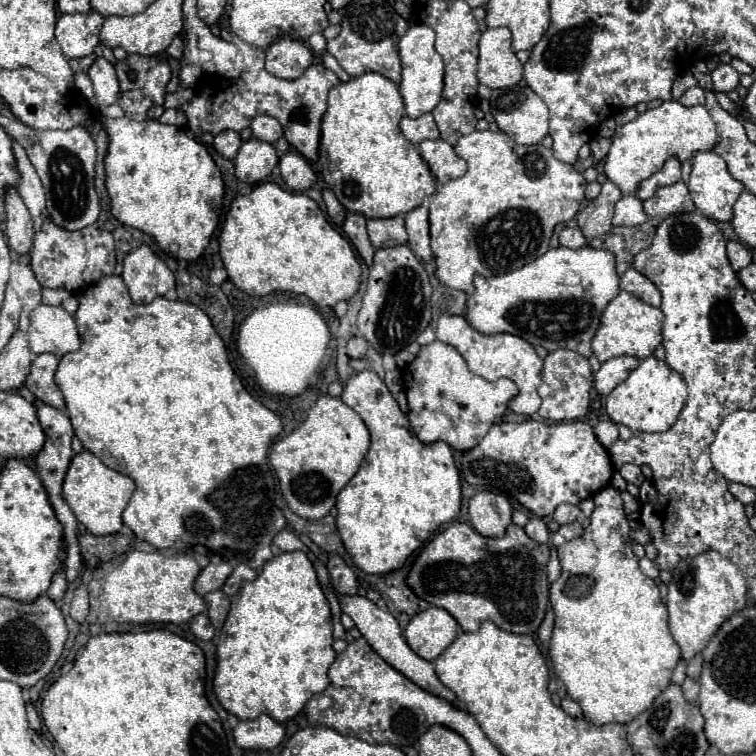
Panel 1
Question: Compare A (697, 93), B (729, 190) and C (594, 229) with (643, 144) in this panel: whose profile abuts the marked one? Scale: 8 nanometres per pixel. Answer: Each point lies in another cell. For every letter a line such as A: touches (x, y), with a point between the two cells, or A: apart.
A: touches (689, 106)
B: touches (700, 151)
C: touches (616, 185)

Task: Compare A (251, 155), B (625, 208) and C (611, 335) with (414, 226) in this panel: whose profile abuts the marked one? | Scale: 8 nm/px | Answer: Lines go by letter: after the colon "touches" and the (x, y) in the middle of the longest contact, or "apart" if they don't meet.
A: apart
B: apart
C: apart

